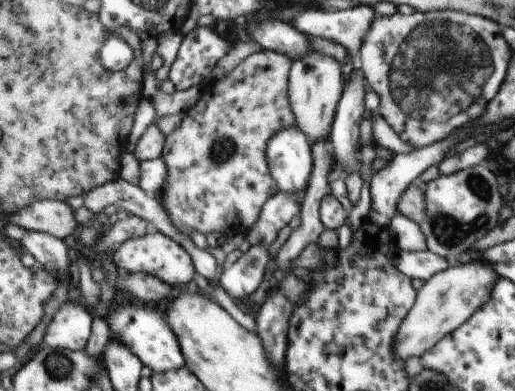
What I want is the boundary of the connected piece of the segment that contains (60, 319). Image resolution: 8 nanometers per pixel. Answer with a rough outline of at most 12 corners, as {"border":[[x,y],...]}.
{"border":[[67,301],[47,326],[43,344],[85,350],[94,318]]}

